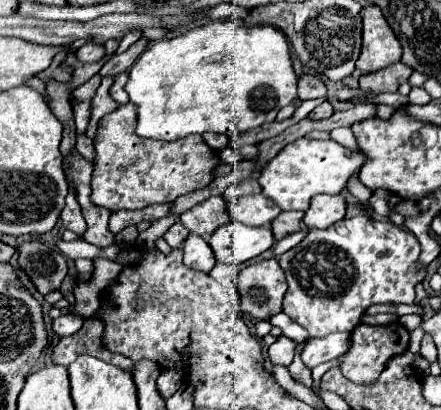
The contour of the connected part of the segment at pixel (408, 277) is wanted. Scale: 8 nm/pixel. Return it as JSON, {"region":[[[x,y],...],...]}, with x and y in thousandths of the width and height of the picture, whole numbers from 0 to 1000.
{"region":[[[825,522],[803,532],[780,532],[739,561],[698,556],[694,580],[630,629],[653,688],[653,712],[644,722],[639,756],[667,785],[689,795],[703,824],[730,824],[776,805],[798,810],[816,790],[821,766],[844,741],[875,741],[875,737],[943,741],[939,698],[961,683],[961,659],[948,663],[943,654],[934,654],[948,624],[952,624],[952,590],[934,566],[921,566],[875,537],[844,537],[839,527]]]}

